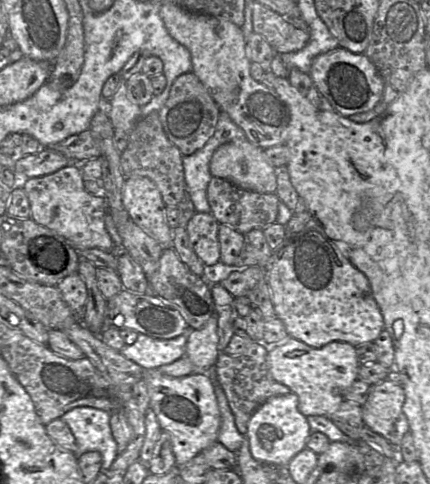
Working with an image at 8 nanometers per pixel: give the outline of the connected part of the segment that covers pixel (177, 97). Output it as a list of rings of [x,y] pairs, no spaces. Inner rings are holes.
[[[189,72],[174,81],[167,101],[159,110],[159,117],[169,140],[186,156],[202,148],[212,137],[220,112],[206,87],[194,73]]]

